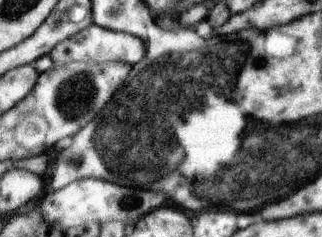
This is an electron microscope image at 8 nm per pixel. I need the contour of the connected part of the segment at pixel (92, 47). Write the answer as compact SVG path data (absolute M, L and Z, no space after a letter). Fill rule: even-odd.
M93 22L92 26L88 26L87 29L76 33L74 37L67 38L60 41L58 45L53 46L49 55L55 66L67 65L73 62L105 63L108 61L122 61L132 66L139 63L146 53L147 48L144 41L138 38L138 35L104 29L104 27Z

